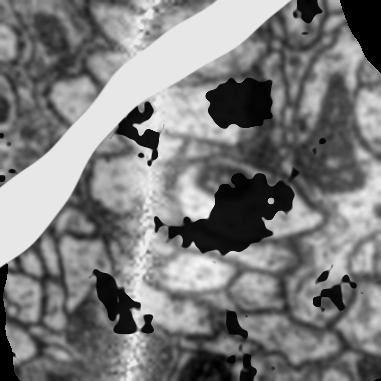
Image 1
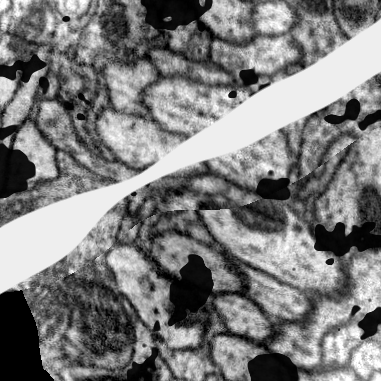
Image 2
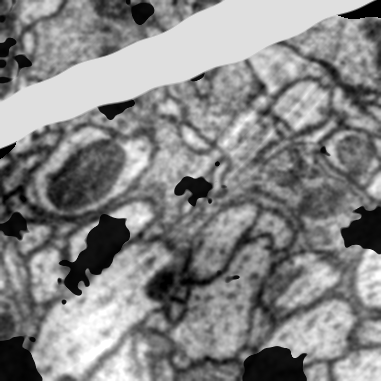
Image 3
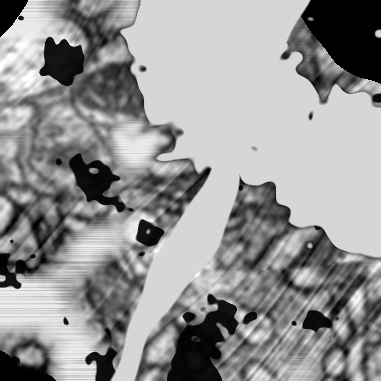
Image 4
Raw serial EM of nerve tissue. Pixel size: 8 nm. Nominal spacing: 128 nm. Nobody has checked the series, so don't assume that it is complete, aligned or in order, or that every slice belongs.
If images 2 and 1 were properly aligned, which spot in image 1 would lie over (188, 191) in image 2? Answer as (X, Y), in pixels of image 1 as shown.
(203, 178)

